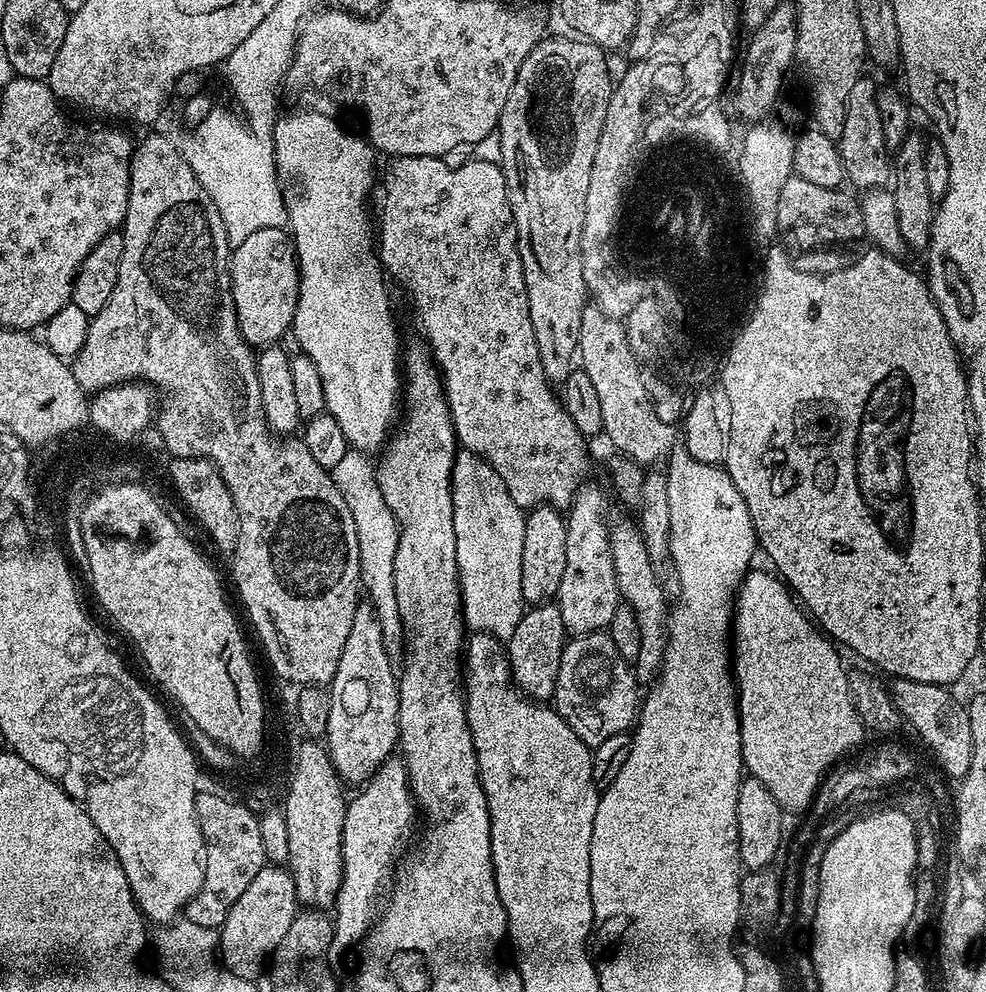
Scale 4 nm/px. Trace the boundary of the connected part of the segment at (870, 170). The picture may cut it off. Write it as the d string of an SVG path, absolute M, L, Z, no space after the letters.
M868 78L854 82L854 90L850 90L850 98L846 102L846 118L842 122L842 134L838 141L847 183L852 183L859 190L883 188L894 176L894 160L886 146L886 138L882 138L877 91L878 84Z

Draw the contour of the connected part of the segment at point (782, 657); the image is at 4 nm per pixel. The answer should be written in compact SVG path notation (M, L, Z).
M749 571L748 575L744 577L740 589L736 591L734 601L734 679L740 710L742 758L747 775L758 778L758 782L762 782L762 786L766 786L766 790L770 790L770 794L774 794L774 798L780 803L781 809L785 813L791 814L791 812L800 811L800 813L803 813L811 805L812 798L819 789L820 781L824 779L829 769L837 763L835 760L839 756L846 755L866 735L866 729L859 718L859 714L856 713L853 702L851 702L850 690L847 689L848 672L846 667L844 668L843 662L840 661L839 654L836 653L838 651L837 645L817 627L811 615L797 603L788 585L779 575L773 574L771 571L768 571L769 573L756 571Z

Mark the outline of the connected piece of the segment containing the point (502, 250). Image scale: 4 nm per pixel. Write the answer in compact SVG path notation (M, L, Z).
M394 156L387 161L388 169L383 169L384 209L380 212L378 224L378 255L381 265L389 277L392 276L412 295L412 304L416 307L416 316L424 327L423 339L430 349L444 381L444 397L448 399L448 409L454 422L456 439L461 449L480 456L500 475L502 482L510 490L510 498L521 510L538 508L550 504L554 508L567 509L588 472L589 441L578 430L574 420L567 413L561 397L554 393L553 385L548 383L542 370L542 358L538 354L538 342L534 342L534 326L530 326L530 306L526 298L526 278L522 270L522 258L518 254L516 223L512 217L510 198L506 190L504 169L499 164L482 162L475 158L465 159L453 166L438 156Z

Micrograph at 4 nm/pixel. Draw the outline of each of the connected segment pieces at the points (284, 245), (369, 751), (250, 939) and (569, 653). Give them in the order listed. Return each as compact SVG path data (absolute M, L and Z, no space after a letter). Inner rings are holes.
M263 228L254 230L246 242L235 245L230 252L232 269L232 301L236 307L236 321L246 343L253 346L267 346L277 343L283 332L292 327L294 310L300 289L300 261L296 258L296 245L284 228Z
M357 603L354 622L346 637L346 646L342 646L342 658L338 658L338 670L334 670L330 685L330 718L326 718L323 735L328 757L345 785L363 785L397 751L400 738L400 685L397 669L392 669L392 664L394 660L386 650L384 631L378 622L376 611L372 609L371 603Z
M266 866L258 870L254 882L250 882L234 906L230 906L230 912L218 930L219 951L227 971L252 974L256 964L263 960L265 963L275 952L278 942L286 938L286 930L290 930L290 922L294 922L297 911L296 887L291 871L284 866Z
M603 630L592 633L573 635L567 641L562 650L562 662L558 666L558 678L556 679L556 694L554 707L556 712L563 718L570 730L582 738L589 748L597 748L606 738L613 734L622 734L637 723L638 720L638 696L636 700L636 687L638 681L633 665L618 654L618 646L614 646L614 638L610 638L608 631Z

